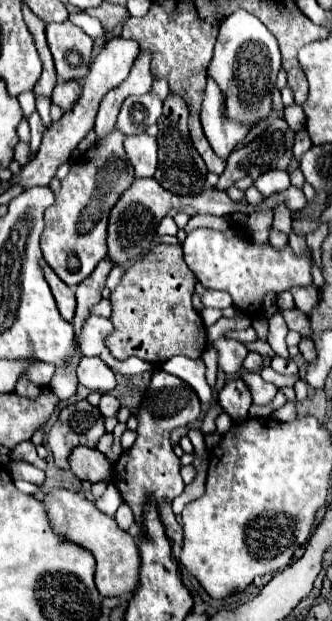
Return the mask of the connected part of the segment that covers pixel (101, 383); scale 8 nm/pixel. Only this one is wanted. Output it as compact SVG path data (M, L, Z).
M83 357L77 367L77 379L91 391L109 393L115 389L115 373L99 357Z

